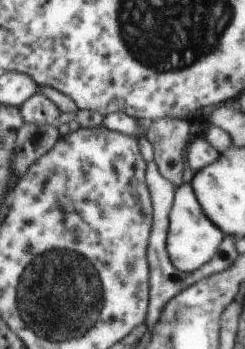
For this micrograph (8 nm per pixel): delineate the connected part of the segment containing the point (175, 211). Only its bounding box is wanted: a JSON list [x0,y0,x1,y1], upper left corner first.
[166,183,225,273]

